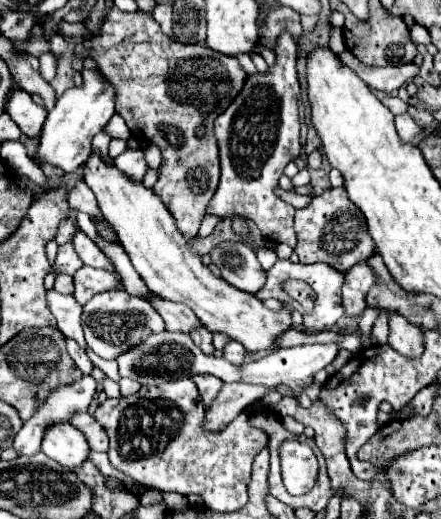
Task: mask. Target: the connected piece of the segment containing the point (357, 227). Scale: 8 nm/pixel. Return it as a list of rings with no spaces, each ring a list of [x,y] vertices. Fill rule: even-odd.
[[[329,189],[323,195],[317,195],[309,207],[297,209],[295,213],[295,231],[297,231],[297,255],[301,263],[327,263],[339,273],[347,273],[353,265],[367,261],[375,255],[377,247],[367,231],[363,213],[349,201],[345,189]]]

